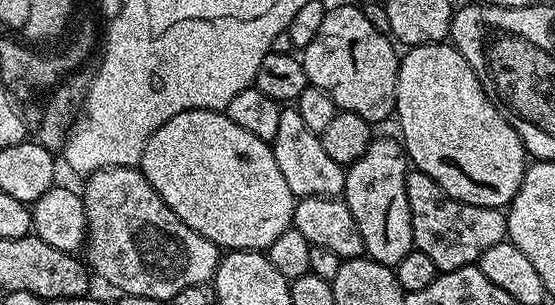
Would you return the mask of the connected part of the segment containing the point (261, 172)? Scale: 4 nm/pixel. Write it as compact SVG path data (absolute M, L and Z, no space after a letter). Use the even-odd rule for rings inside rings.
M186 110L182 114L174 114L174 118L170 118L170 122L158 129L150 142L146 142L138 167L178 218L221 250L266 250L278 234L292 227L297 197L292 195L290 186L286 186L286 178L282 178L282 170L278 170L278 162L274 162L271 143L242 130L242 126L238 126L238 122L230 122L223 111Z

